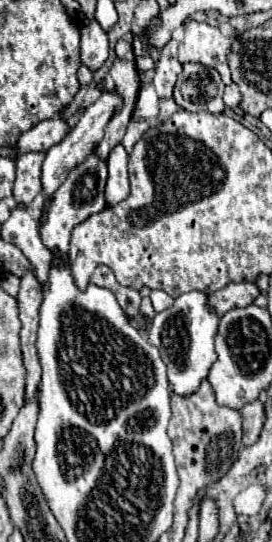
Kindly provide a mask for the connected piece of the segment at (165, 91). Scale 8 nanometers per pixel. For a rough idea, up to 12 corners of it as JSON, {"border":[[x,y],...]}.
{"border":[[176,40],[160,50],[154,88],[160,98],[172,98],[182,64]]}

